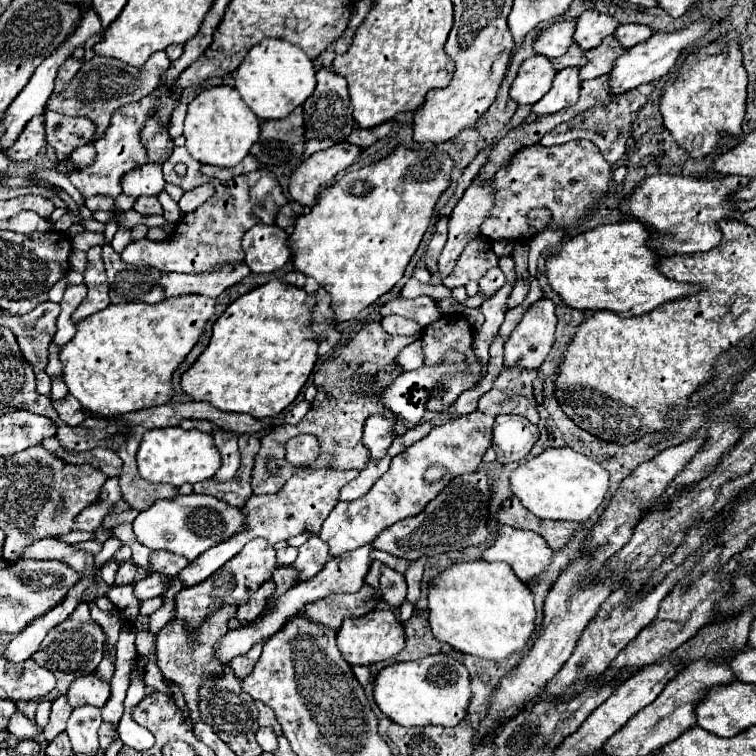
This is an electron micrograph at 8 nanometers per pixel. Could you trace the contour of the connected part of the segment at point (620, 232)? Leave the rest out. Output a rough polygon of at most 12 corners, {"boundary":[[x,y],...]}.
{"boundary":[[637,220],[595,226],[547,260],[569,308],[625,318],[695,294],[667,280]]}

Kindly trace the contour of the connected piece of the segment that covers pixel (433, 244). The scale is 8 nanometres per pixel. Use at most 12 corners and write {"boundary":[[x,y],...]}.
{"boundary":[[447,220],[437,222],[425,254],[430,284],[439,280],[437,262],[445,240]]}

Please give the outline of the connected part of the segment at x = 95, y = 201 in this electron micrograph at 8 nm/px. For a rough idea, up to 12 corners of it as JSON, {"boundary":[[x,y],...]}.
{"boundary":[[91,196],[85,206],[105,212],[117,212],[115,200],[109,196]]}

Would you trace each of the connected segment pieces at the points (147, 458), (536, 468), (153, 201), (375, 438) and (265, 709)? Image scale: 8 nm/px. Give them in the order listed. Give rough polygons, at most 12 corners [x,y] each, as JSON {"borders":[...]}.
{"borders":[[[171,426],[145,432],[141,478],[181,486],[221,466],[213,434]],[[563,446],[521,462],[511,492],[543,520],[585,522],[609,472]],[[141,196],[135,212],[143,216],[163,214],[155,196]],[[373,414],[365,422],[363,444],[371,460],[387,454],[395,420]],[[257,702],[259,726],[271,726],[277,736],[281,736],[281,724],[275,712]]]}

